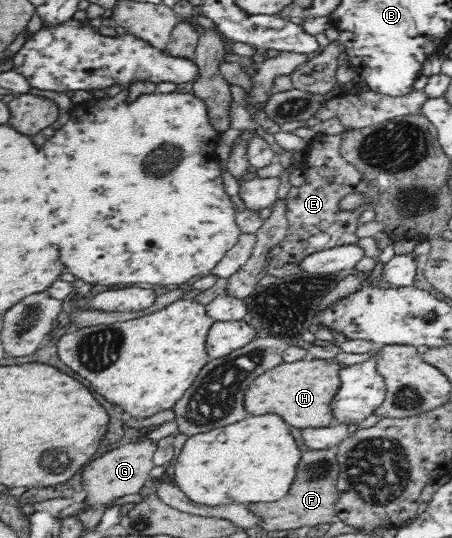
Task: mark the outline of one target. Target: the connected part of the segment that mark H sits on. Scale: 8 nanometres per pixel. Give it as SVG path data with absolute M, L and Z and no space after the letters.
M307 357L298 362L280 364L252 380L245 392L246 411L254 416L278 414L294 428L325 428L330 426L332 411L330 402L340 387L341 365L335 360Z

